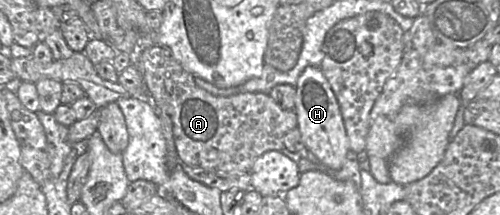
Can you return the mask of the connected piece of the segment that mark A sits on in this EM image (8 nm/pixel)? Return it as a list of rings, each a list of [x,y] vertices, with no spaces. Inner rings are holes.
[[[154,45],[141,51],[140,55],[146,94],[157,110],[163,110],[170,116],[175,146],[183,165],[210,171],[249,173],[255,160],[263,153],[285,148],[284,136],[297,127],[295,111],[282,109],[268,94],[245,92],[231,96],[212,95],[196,84],[195,77],[164,46]]]

